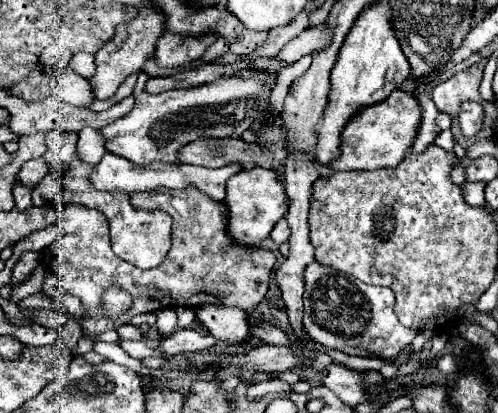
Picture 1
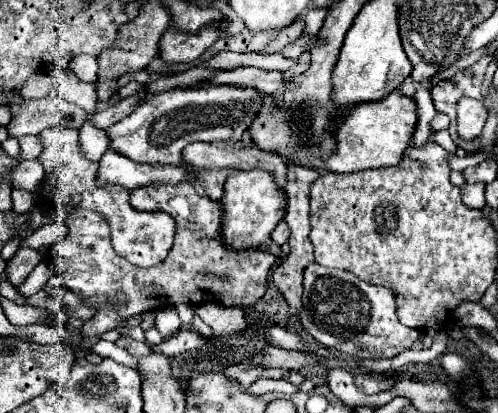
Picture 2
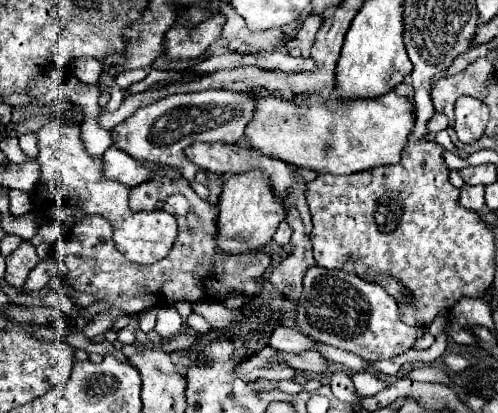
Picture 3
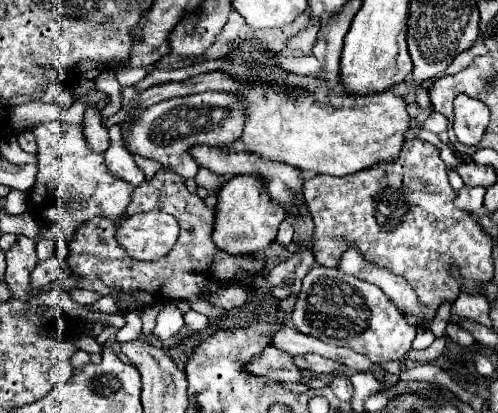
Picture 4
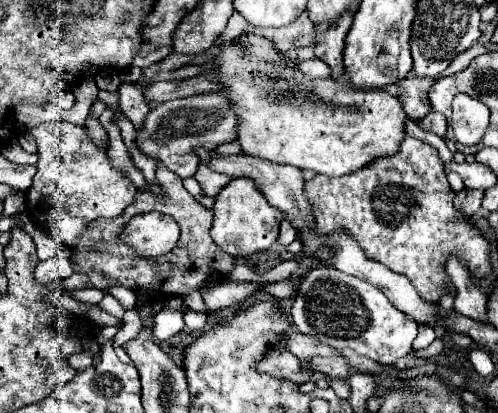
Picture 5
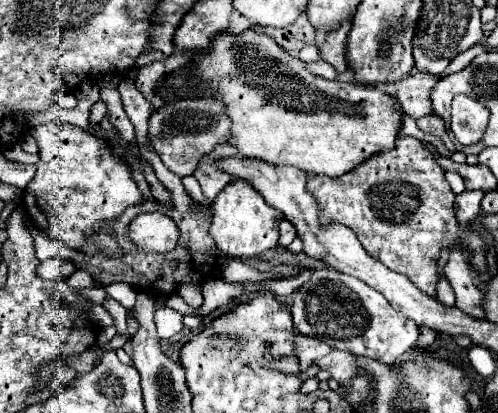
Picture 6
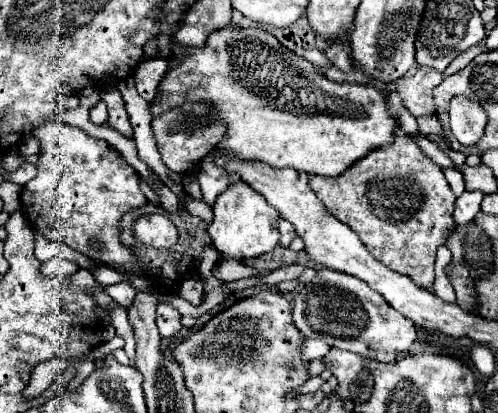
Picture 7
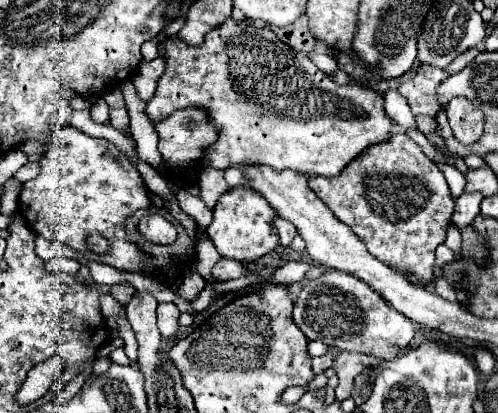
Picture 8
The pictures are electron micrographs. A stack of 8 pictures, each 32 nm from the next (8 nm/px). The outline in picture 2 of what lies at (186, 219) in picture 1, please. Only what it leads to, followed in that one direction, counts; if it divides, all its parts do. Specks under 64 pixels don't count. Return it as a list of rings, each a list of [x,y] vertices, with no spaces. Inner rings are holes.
[[[158,184],[156,188],[138,188],[136,192],[130,194],[132,208],[136,210],[164,210],[176,220],[176,234],[174,234],[174,246],[168,252],[166,260],[152,266],[152,268],[136,268],[124,258],[120,258],[116,252],[112,252],[110,244],[110,226],[104,220],[102,214],[94,210],[84,210],[84,208],[70,208],[64,218],[66,226],[66,236],[60,238],[54,246],[48,248],[46,260],[56,268],[56,272],[64,278],[64,286],[78,294],[86,306],[94,306],[96,312],[90,320],[82,324],[82,336],[94,338],[100,336],[108,330],[118,328],[122,320],[128,320],[136,314],[156,310],[160,306],[174,306],[174,304],[204,304],[204,302],[218,302],[222,306],[240,306],[240,308],[252,308],[266,292],[268,286],[268,272],[276,262],[276,256],[268,250],[262,248],[250,248],[250,250],[228,250],[224,246],[224,236],[222,236],[222,204],[212,202],[208,196],[200,196],[192,184],[180,184],[180,188],[172,188],[168,184]],[[110,292],[122,292],[130,300],[122,310],[112,312],[111,302],[108,296]]]

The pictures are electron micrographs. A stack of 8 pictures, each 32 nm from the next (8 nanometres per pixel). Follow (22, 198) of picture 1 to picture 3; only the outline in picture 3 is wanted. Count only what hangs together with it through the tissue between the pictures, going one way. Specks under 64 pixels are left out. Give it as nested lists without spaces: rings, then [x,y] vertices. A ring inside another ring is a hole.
[[[10,190],[10,212],[14,216],[26,214],[26,210],[32,208],[32,196],[22,190]]]

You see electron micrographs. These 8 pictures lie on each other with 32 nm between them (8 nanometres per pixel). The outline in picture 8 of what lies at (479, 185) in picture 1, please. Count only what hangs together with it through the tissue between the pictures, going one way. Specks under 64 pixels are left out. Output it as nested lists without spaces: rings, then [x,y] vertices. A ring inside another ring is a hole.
[[[474,192],[474,194],[462,194],[456,200],[456,210],[452,214],[452,224],[458,228],[466,228],[468,224],[472,224],[472,220],[480,214],[480,202],[482,202],[482,194]]]

